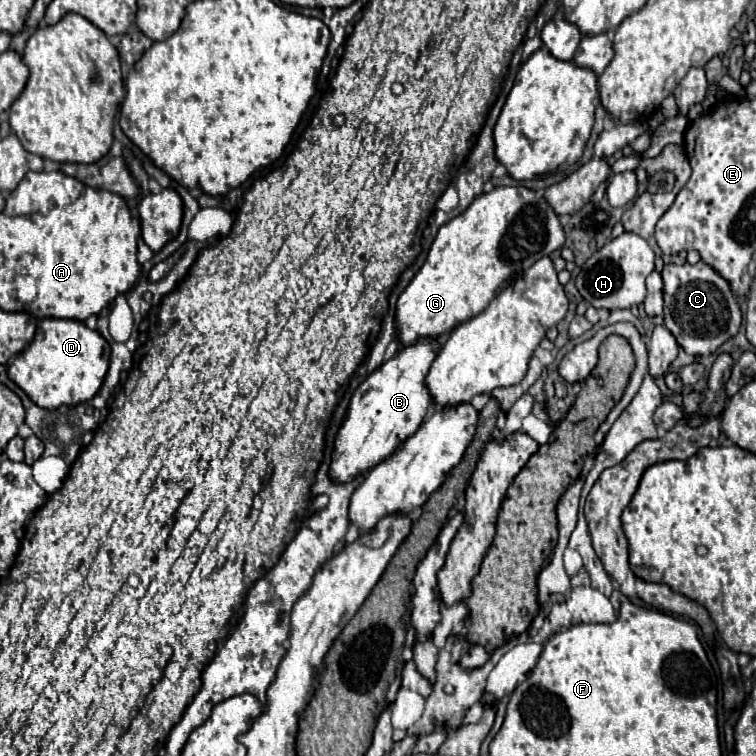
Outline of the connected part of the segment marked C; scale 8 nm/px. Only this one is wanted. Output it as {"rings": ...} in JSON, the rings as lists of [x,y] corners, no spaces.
{"rings":[[[706,262],[698,264],[666,264],[662,270],[664,280],[664,326],[692,356],[710,356],[726,340],[736,336],[742,324],[740,300],[732,292],[730,282],[724,280]]]}

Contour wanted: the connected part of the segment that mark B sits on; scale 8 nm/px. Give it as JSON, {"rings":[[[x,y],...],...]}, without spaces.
{"rings":[[[422,336],[414,344],[402,346],[388,362],[376,368],[354,392],[342,428],[338,430],[330,476],[336,482],[350,482],[354,476],[368,472],[378,462],[388,458],[408,436],[422,424],[432,394],[426,386],[430,364],[440,350],[438,338]]]}

